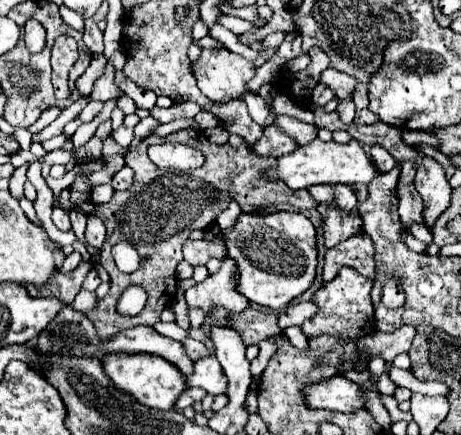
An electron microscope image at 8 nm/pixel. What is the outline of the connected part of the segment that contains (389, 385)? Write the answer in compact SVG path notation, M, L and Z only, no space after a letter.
M386 362L385 363L385 371L384 374L379 377L377 387L379 391L383 394L393 396L394 395L394 390L396 388L396 385L392 383L392 381L388 377L388 371L392 366L392 362Z

